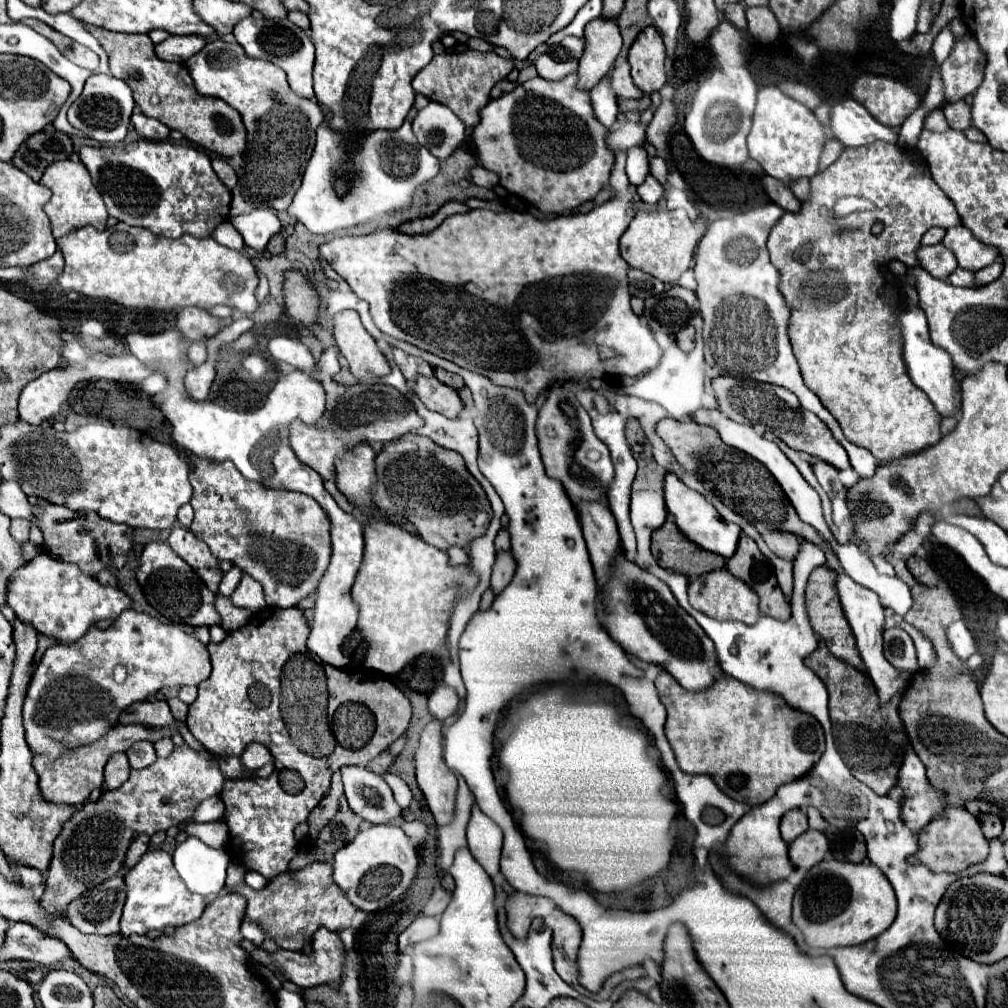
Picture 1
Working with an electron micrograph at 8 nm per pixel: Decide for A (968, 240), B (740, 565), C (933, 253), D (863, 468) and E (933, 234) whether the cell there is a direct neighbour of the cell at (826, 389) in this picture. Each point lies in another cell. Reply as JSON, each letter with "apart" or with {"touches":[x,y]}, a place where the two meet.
{"A":{"touches":[953,226]},"B":"apart","C":{"touches":[917,257]},"D":{"touches":[856,444]},"E":{"touches":[928,229]}}

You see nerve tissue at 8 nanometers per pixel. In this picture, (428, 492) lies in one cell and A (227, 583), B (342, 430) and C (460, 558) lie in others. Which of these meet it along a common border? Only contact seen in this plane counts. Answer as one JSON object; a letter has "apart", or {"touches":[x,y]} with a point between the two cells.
{"A":"apart","B":{"touches":[396,439]},"C":{"touches":[458,547]}}

